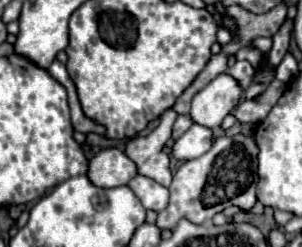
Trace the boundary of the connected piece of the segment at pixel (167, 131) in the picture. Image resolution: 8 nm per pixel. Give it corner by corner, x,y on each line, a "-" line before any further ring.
170,108
160,116
160,124
148,136
136,136
126,142
126,156
138,166
138,174
148,176
162,186
170,186
170,156
164,154
164,146
172,136
172,124
176,120
176,112

